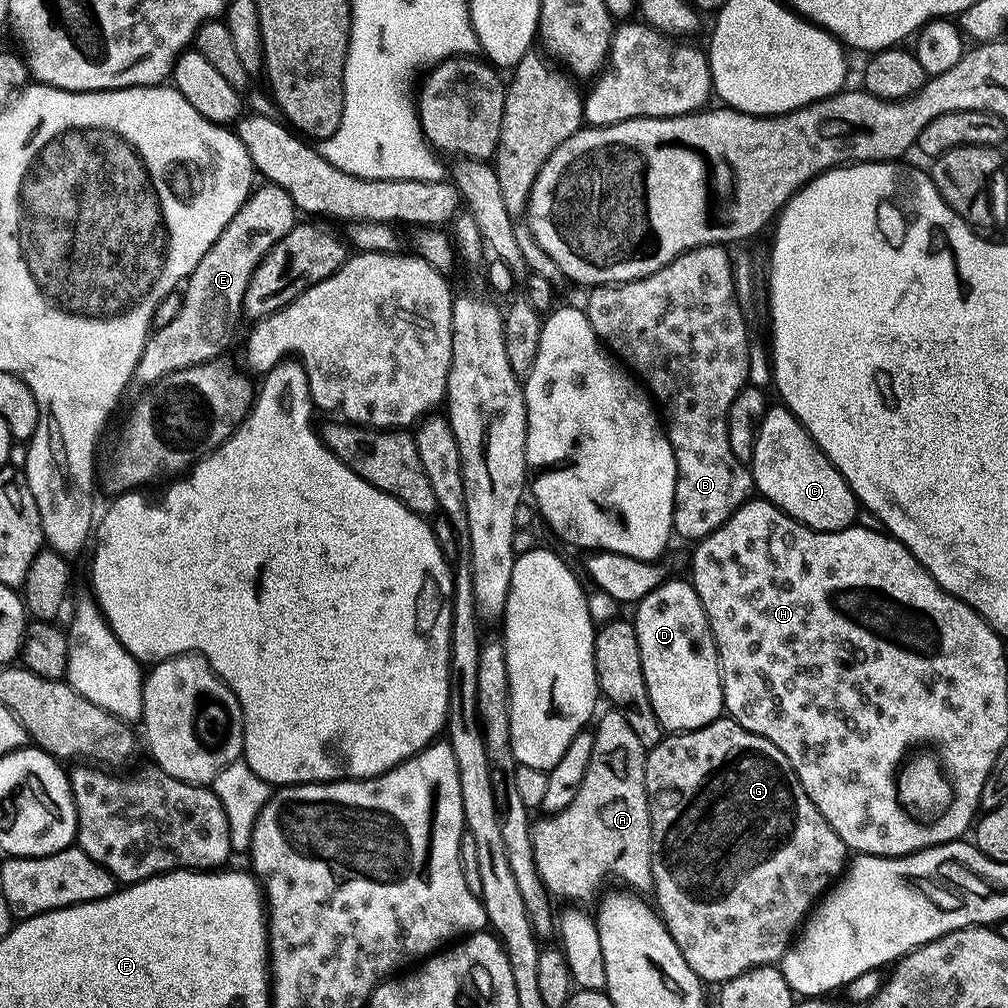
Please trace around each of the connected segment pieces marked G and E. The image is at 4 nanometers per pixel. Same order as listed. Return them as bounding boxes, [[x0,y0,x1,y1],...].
[[646,718,850,986],[134,184,298,386]]

